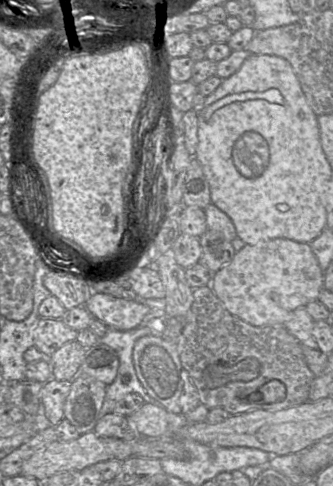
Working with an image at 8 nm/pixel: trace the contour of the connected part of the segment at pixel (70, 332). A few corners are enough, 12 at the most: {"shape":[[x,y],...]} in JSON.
{"shape":[[39,318],[33,345],[49,358],[78,331],[61,319]]}

